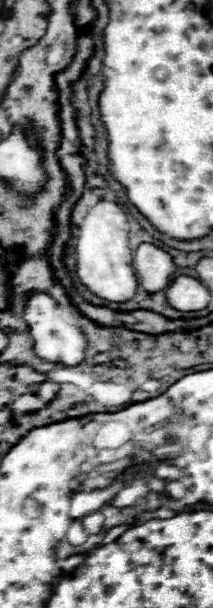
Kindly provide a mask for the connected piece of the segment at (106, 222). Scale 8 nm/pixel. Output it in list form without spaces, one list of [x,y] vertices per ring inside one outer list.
[[[111,201],[97,203],[85,217],[81,231],[77,235],[77,259],[75,259],[75,273],[79,281],[97,297],[125,303],[131,301],[137,293],[137,279],[133,269],[133,253],[127,241],[129,221],[125,211]]]

